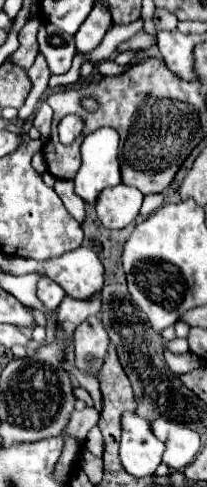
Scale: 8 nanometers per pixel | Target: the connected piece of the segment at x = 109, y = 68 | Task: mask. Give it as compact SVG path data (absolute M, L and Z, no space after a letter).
M106 59L106 61L96 63L96 71L98 71L100 75L118 75L118 73L124 71L124 67L120 67L120 65L116 65L114 61Z

